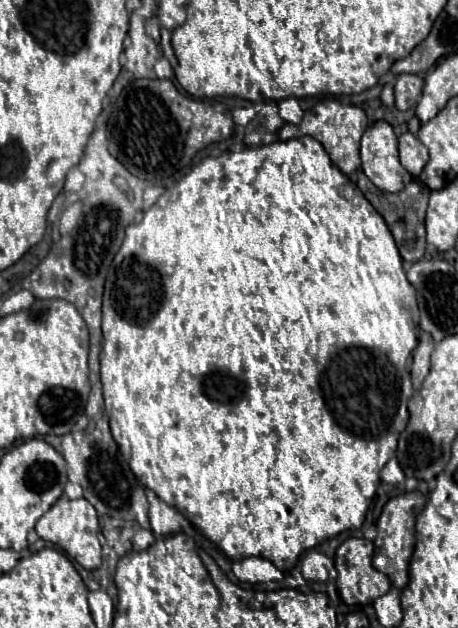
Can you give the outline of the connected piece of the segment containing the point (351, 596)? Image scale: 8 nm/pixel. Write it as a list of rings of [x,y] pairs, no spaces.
[[[348,538],[336,550],[336,558],[334,558],[334,564],[336,564],[336,570],[338,570],[336,586],[338,586],[338,592],[340,592],[342,600],[348,606],[372,604],[376,598],[384,596],[390,590],[388,576],[378,572],[372,566],[372,556],[374,556],[374,544],[370,540],[366,540],[366,538]]]

